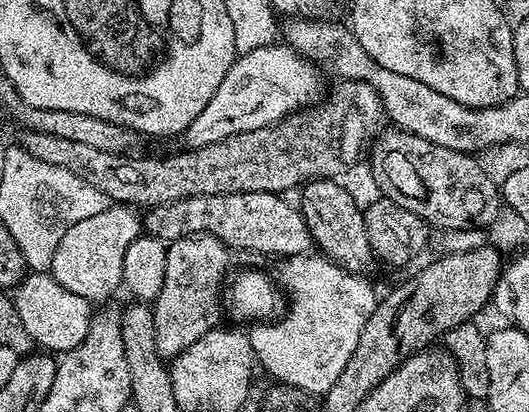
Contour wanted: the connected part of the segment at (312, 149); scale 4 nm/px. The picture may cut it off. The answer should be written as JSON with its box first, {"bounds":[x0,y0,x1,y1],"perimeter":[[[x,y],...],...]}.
{"bounds":[19,79,386,209],"perimeter":[[[342,79],[336,85],[338,87],[330,95],[328,92],[312,107],[295,111],[278,123],[272,123],[263,129],[251,129],[247,133],[235,133],[231,137],[223,137],[223,141],[215,145],[181,149],[178,150],[178,155],[165,155],[162,159],[136,159],[138,156],[133,153],[128,155],[102,153],[100,149],[38,131],[25,131],[19,143],[27,153],[31,153],[31,157],[39,157],[39,161],[47,161],[47,165],[67,169],[67,173],[75,173],[79,181],[87,181],[87,185],[99,189],[99,193],[108,197],[110,204],[128,205],[134,209],[162,207],[165,203],[174,203],[196,195],[222,195],[248,191],[289,193],[285,191],[291,190],[292,187],[300,188],[315,179],[336,180],[338,177],[343,177],[341,175],[347,174],[364,155],[366,158],[370,154],[378,135],[386,130],[385,105],[379,93],[375,93],[371,85],[354,79]]]}

